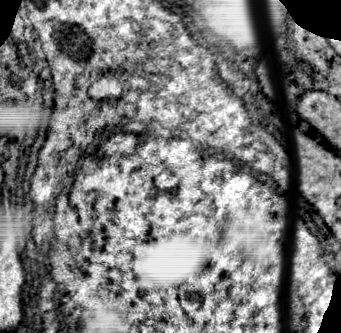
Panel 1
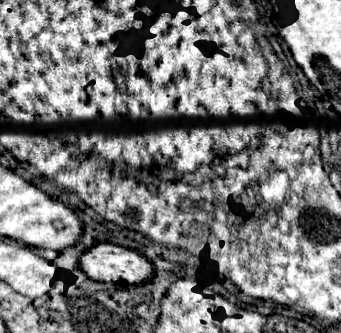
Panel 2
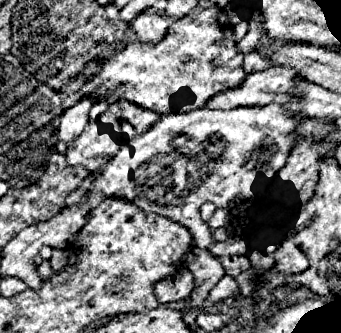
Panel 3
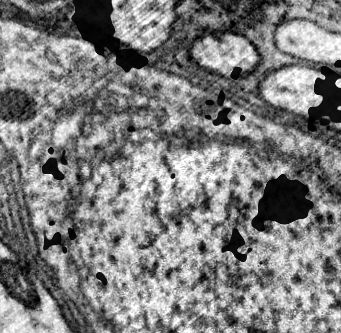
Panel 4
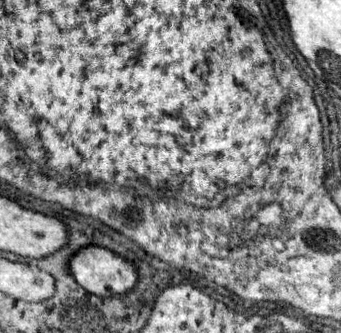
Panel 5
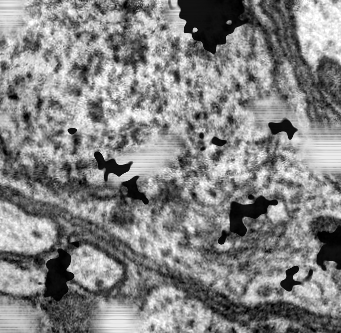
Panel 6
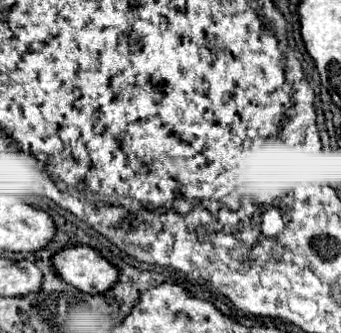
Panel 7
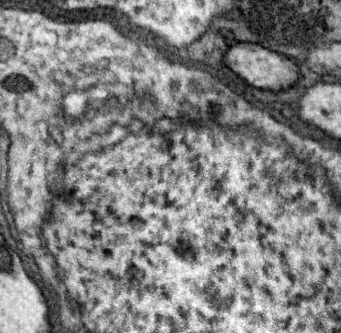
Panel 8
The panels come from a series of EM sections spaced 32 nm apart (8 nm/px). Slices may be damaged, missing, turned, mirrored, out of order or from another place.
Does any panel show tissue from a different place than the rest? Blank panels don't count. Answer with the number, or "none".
3

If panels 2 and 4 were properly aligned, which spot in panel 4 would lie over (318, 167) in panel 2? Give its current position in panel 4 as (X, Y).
(22, 158)

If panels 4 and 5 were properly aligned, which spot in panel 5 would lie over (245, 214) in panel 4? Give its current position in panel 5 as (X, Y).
(95, 111)

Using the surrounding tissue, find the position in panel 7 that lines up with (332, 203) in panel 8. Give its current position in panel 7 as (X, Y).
(11, 132)

